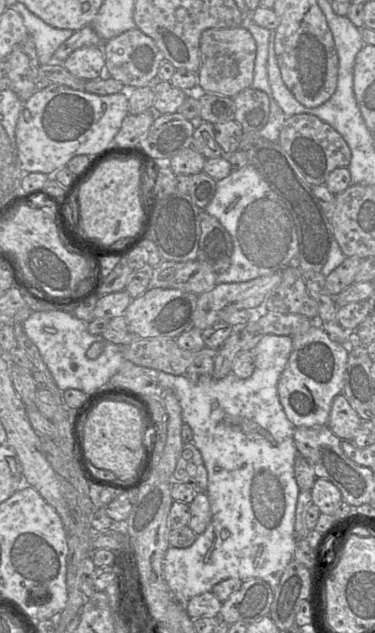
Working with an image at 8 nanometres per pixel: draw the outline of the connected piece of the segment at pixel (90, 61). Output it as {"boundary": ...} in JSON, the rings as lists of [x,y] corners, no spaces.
{"boundary":[[[83,47],[72,52],[63,62],[63,67],[73,76],[85,81],[109,79],[104,71],[104,53],[102,48]]]}

